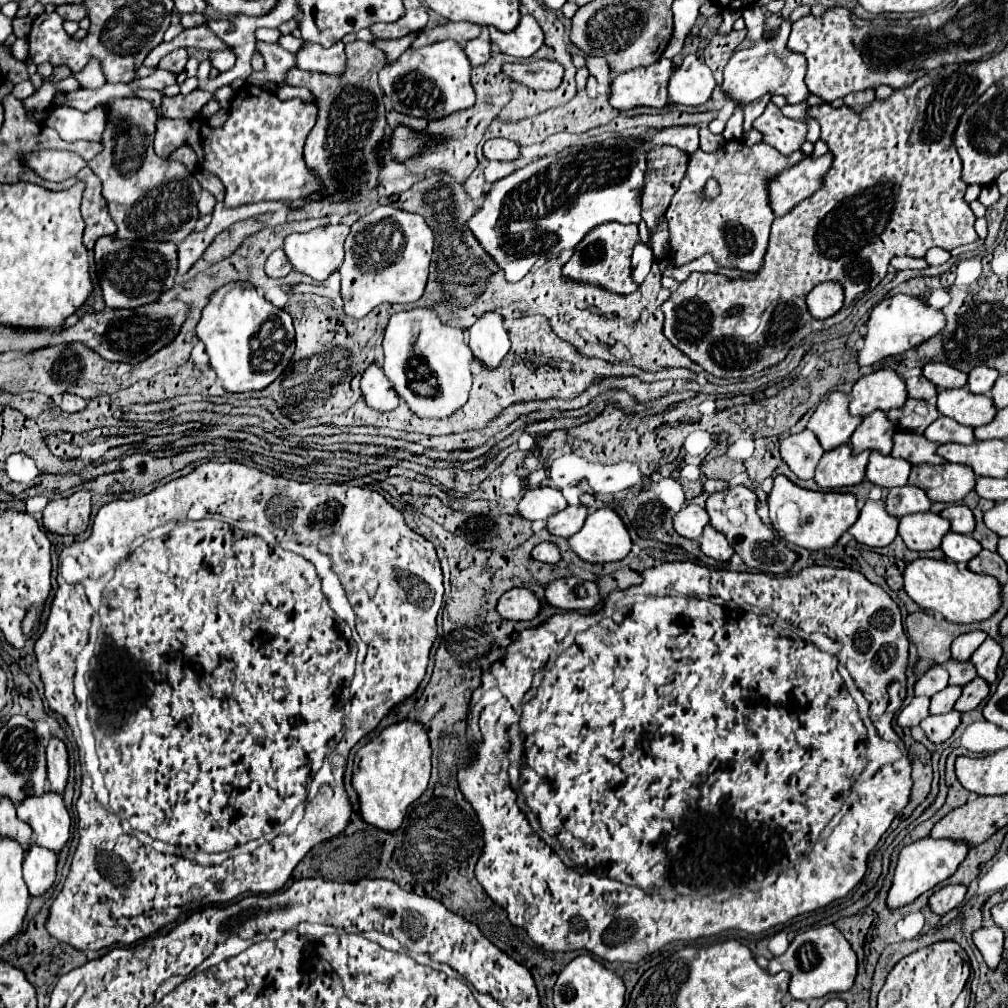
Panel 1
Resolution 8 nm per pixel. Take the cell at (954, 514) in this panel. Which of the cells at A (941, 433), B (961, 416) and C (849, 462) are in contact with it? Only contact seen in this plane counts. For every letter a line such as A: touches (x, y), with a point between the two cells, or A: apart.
A: apart
B: apart
C: apart

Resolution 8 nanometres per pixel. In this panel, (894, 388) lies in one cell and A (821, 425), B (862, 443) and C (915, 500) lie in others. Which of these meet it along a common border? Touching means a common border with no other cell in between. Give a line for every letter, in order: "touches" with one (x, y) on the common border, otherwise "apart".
A: touches (849, 409)
B: touches (876, 409)
C: apart

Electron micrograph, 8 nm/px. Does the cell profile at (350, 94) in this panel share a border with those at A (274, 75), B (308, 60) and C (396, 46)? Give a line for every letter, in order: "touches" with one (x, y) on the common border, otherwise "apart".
A: touches (286, 72)
B: touches (326, 72)
C: touches (382, 51)

